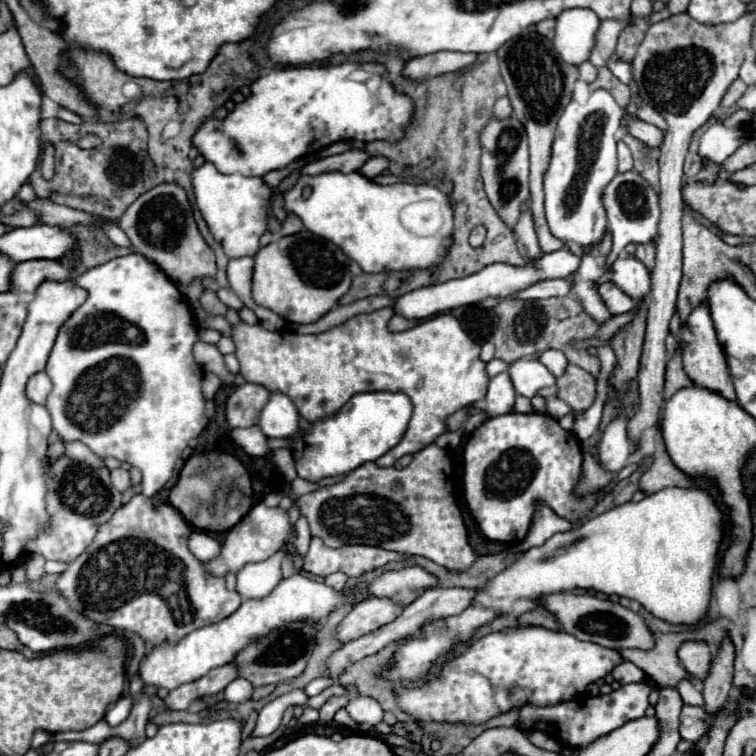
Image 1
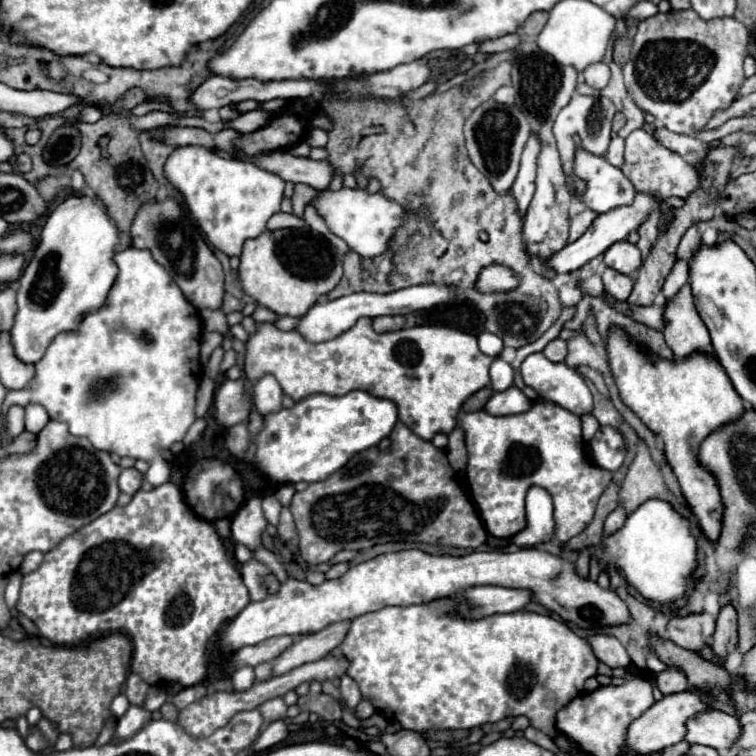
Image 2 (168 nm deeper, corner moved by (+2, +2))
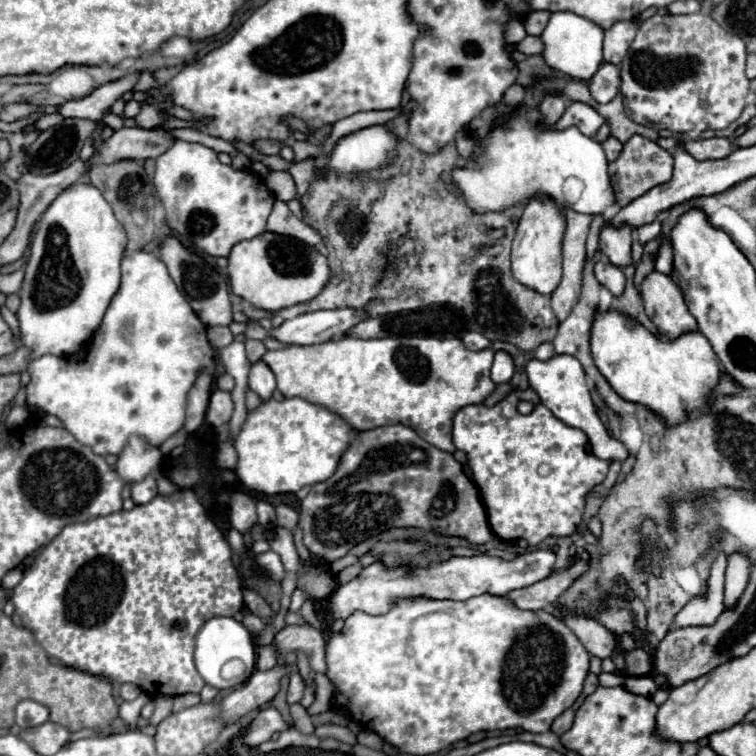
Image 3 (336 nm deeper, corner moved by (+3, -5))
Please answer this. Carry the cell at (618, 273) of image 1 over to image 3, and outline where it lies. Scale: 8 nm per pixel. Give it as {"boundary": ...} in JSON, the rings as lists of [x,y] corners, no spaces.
{"boundary":[[[605,224],[599,234],[599,250],[615,264],[615,266],[627,266],[631,264],[631,242],[633,242],[633,230],[629,226],[625,228],[609,228]]]}

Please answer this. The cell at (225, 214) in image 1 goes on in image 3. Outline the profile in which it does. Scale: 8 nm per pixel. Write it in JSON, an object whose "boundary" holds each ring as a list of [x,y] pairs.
{"boundary":[[[177,140],[155,160],[153,184],[169,228],[209,256],[229,256],[237,242],[263,234],[275,200],[257,174],[225,166],[211,148],[183,140]]]}

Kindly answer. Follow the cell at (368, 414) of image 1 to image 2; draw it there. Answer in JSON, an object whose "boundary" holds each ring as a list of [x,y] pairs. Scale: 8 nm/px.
{"boundary":[[[350,391],[342,397],[332,395],[312,395],[308,399],[298,401],[292,409],[282,409],[278,413],[264,417],[264,429],[254,437],[258,451],[256,451],[256,467],[266,473],[270,479],[280,483],[314,483],[324,481],[330,473],[336,473],[354,457],[370,447],[376,447],[384,437],[388,437],[398,423],[398,409],[390,399],[374,397],[366,391]]]}

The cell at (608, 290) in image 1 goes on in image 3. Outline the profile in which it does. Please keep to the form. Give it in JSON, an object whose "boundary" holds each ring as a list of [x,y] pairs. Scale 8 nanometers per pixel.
{"boundary":[[[605,260],[595,262],[595,278],[613,294],[613,296],[621,296],[623,288],[625,288],[625,276],[623,270],[617,268],[615,264],[609,264]]]}

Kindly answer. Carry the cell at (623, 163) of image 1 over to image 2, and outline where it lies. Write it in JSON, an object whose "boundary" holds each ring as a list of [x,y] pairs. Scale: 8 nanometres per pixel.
{"boundary":[[[614,137],[610,147],[608,147],[608,153],[606,153],[606,159],[610,165],[614,167],[622,167],[622,161],[624,161],[624,139],[622,137]]]}

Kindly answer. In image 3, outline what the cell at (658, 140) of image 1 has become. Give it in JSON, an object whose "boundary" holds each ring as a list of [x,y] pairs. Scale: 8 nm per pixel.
{"boundary":[[[709,138],[709,140],[687,142],[685,148],[697,160],[721,160],[729,156],[737,146],[733,138]]]}

